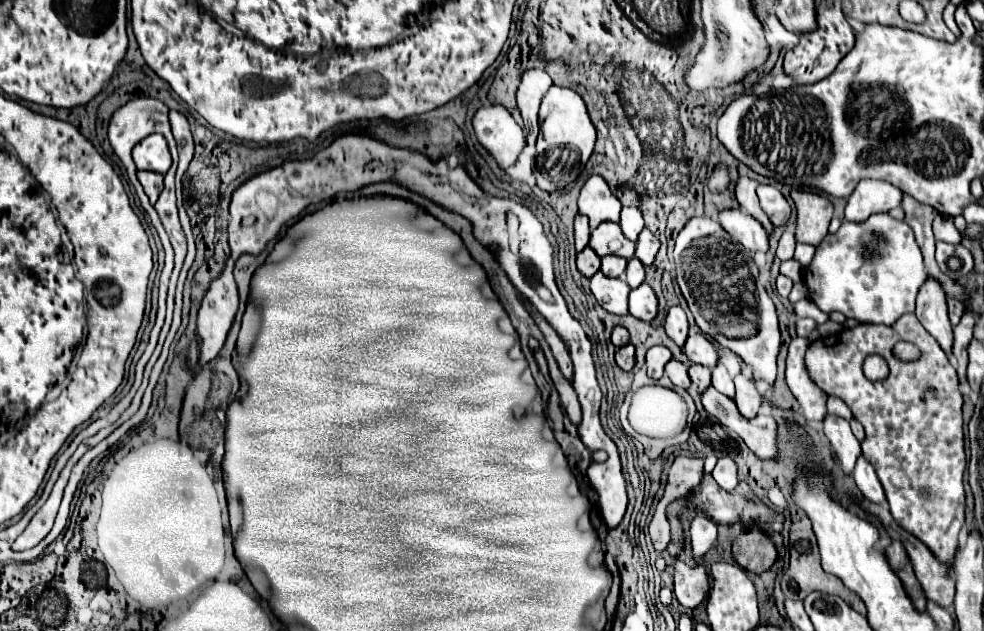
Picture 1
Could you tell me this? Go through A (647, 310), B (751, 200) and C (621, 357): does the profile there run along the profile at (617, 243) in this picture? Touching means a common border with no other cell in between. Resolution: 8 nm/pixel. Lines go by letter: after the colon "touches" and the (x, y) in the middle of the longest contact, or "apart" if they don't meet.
A: apart
B: apart
C: apart

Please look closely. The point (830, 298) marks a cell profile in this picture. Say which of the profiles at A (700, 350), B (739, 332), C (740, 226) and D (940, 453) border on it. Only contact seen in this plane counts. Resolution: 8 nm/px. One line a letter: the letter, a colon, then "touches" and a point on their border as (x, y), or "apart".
A: apart
B: apart
C: apart
D: touches (887, 325)

